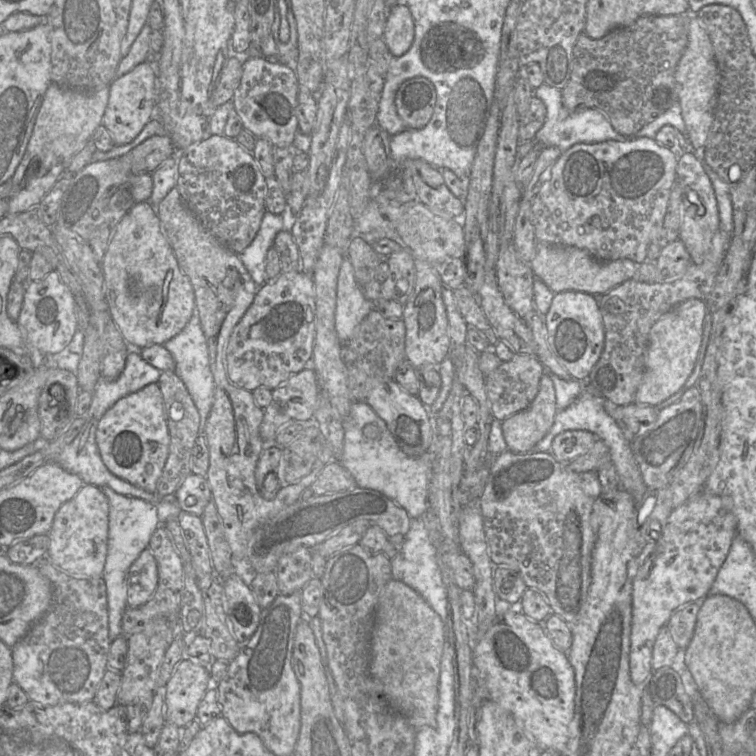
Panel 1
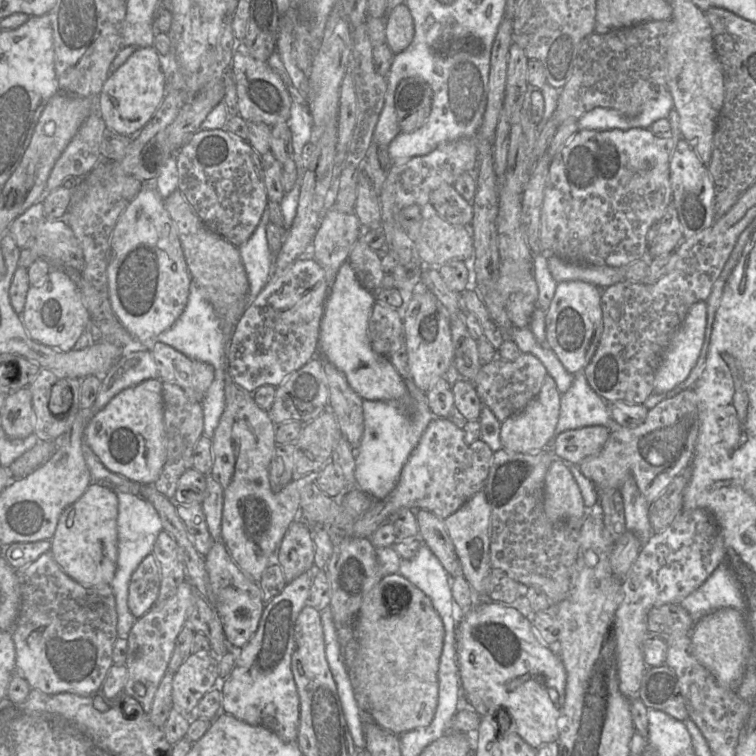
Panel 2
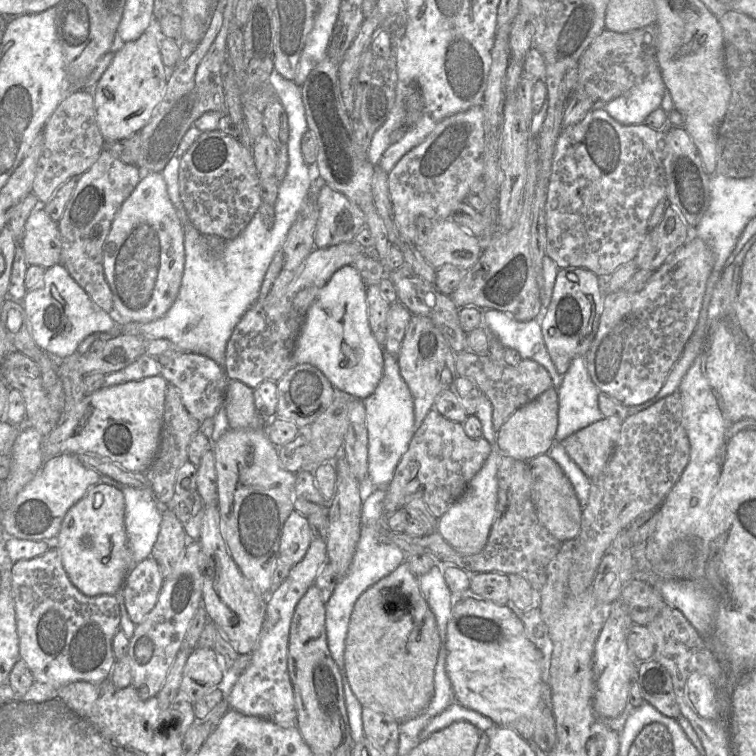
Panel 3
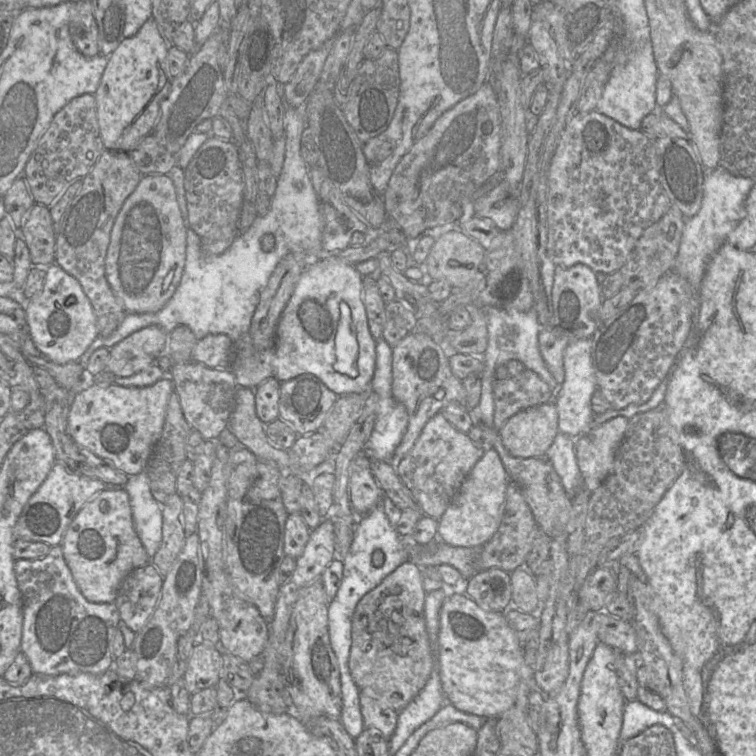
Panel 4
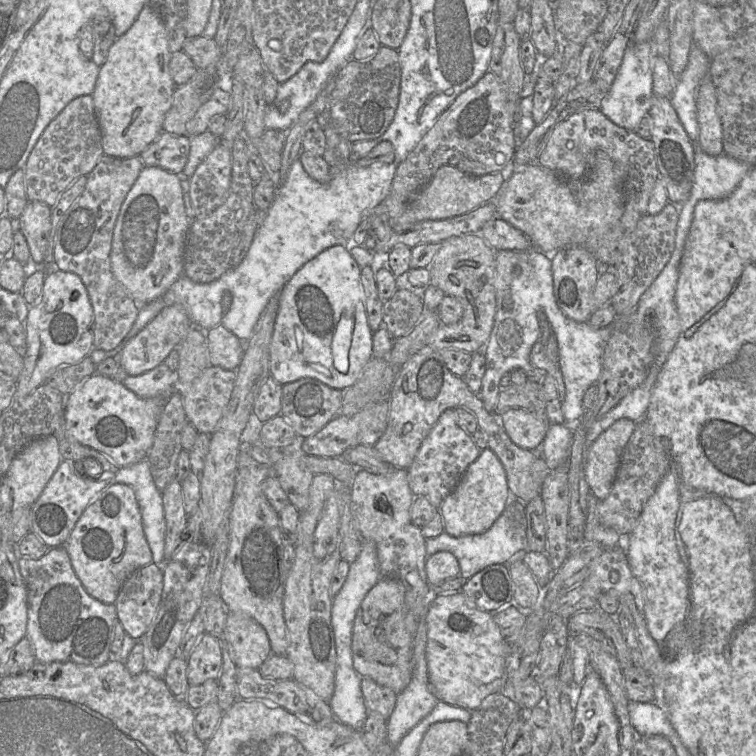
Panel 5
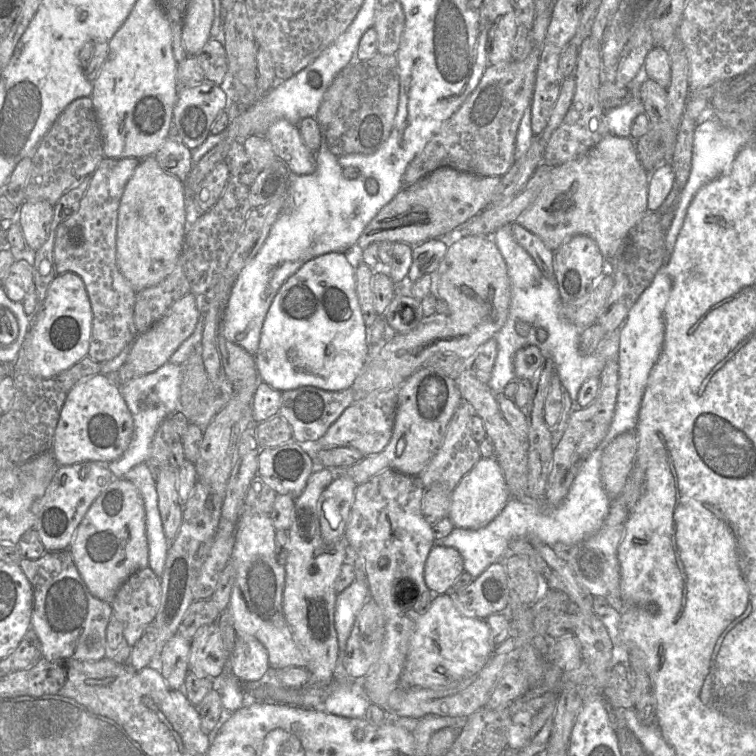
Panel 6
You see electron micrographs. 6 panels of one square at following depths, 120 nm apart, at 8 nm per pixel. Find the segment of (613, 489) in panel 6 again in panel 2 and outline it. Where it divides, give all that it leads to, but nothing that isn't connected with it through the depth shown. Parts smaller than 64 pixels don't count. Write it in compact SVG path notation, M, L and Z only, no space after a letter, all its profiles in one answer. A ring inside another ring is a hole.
M587 426L559 434L553 445L555 457L578 465L585 458L597 454L605 445L610 430L604 426Z

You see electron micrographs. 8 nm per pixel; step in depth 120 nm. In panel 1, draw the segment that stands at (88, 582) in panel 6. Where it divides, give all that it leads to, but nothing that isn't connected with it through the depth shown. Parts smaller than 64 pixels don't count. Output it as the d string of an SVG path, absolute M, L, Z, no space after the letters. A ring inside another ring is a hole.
M84 484L78 493L62 504L48 532L47 557L56 567L76 578L102 577L108 546L109 501L100 487Z

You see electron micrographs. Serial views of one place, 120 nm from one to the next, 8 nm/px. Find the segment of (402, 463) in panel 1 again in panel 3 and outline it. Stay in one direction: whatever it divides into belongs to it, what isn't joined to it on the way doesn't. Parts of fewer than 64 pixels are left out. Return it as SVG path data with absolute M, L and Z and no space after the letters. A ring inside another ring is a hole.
M384 351L382 378L374 392L362 401L368 432L368 482L372 488L386 487L415 433L413 397L401 376L397 357Z

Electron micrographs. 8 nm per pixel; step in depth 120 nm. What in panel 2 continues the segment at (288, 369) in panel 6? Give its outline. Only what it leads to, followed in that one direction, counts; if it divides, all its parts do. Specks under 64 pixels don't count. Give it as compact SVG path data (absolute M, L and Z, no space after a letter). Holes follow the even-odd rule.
M349 261L341 265L334 284L326 299L324 313L320 322L318 355L331 362L344 373L350 387L362 400L380 400L396 404L404 413L410 413L410 397L404 379L398 374L387 357L373 351L368 338L368 321L375 304L375 293L366 290L359 282Z

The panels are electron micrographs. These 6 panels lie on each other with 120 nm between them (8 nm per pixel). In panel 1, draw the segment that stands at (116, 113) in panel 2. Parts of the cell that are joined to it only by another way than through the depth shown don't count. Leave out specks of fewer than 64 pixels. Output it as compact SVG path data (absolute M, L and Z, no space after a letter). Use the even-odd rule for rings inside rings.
M156 59L146 60L109 85L109 96L102 125L109 131L115 145L130 143L155 116L158 100Z

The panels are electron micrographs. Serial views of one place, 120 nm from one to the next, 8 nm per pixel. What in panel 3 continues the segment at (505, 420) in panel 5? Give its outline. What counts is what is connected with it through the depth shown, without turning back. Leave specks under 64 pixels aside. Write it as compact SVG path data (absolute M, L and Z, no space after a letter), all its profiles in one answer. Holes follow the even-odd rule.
M551 387L510 415L497 433L495 447L504 455L525 461L547 454L555 443L558 412L558 392L555 387Z

